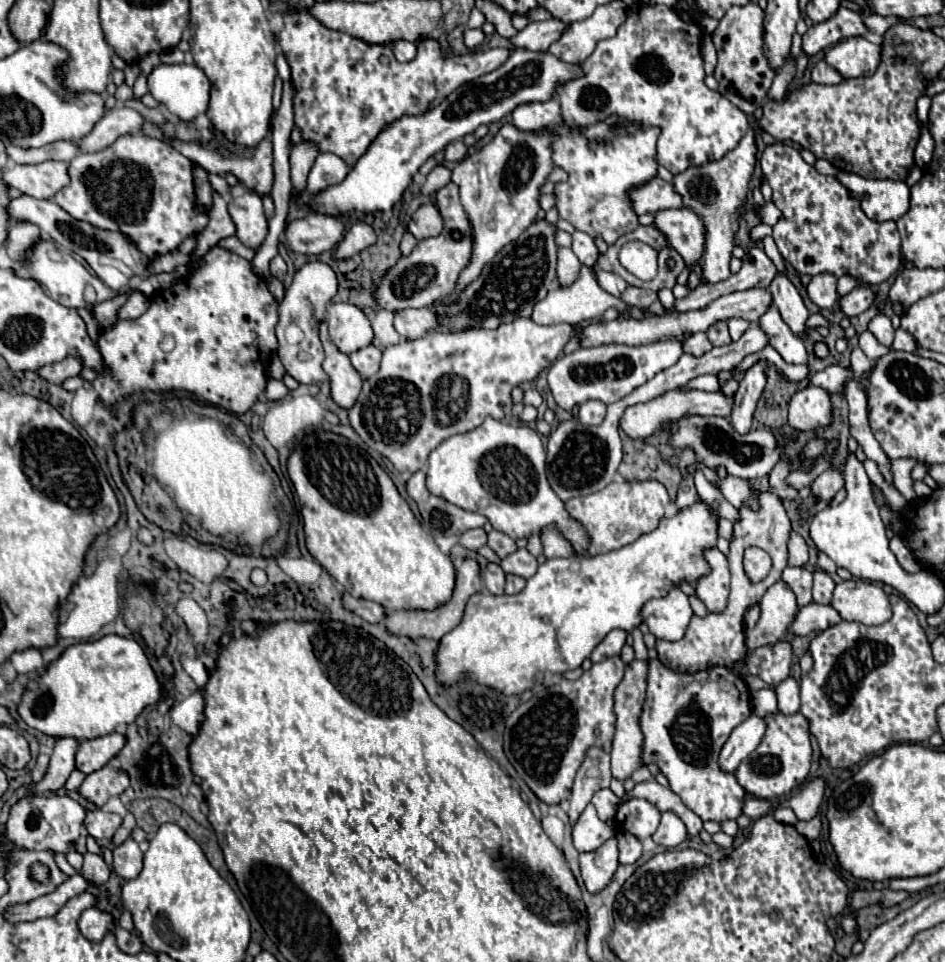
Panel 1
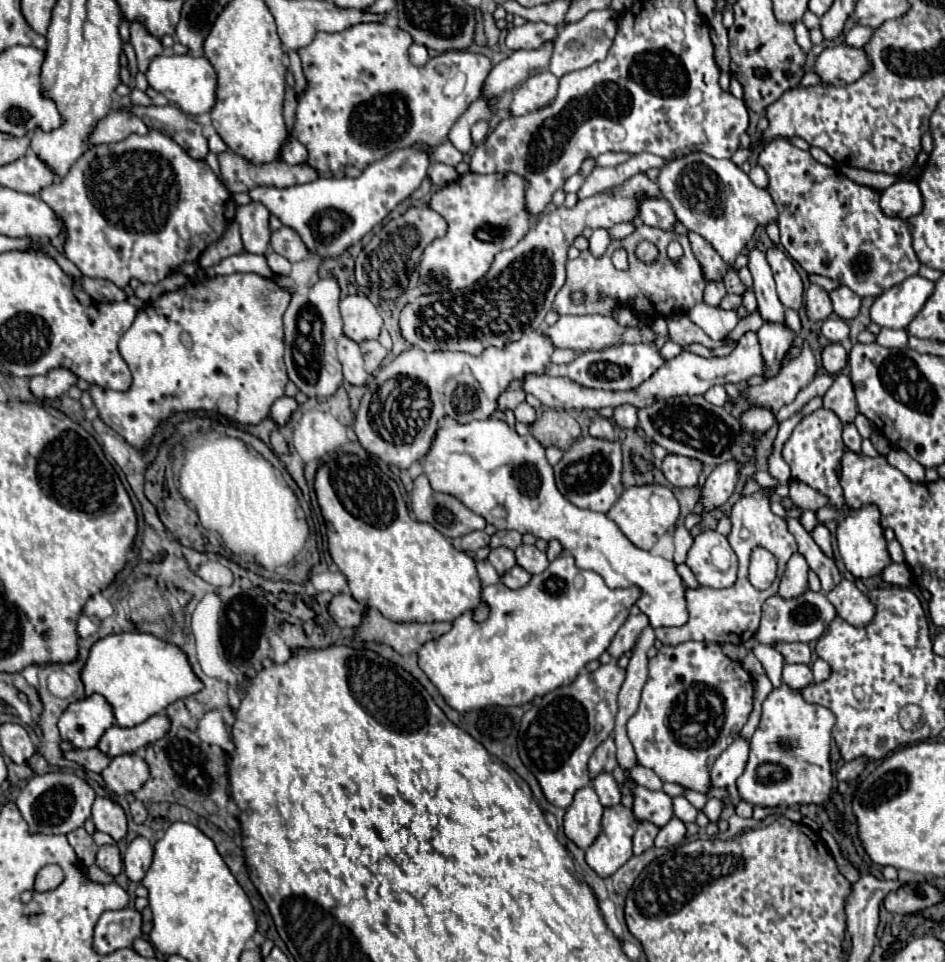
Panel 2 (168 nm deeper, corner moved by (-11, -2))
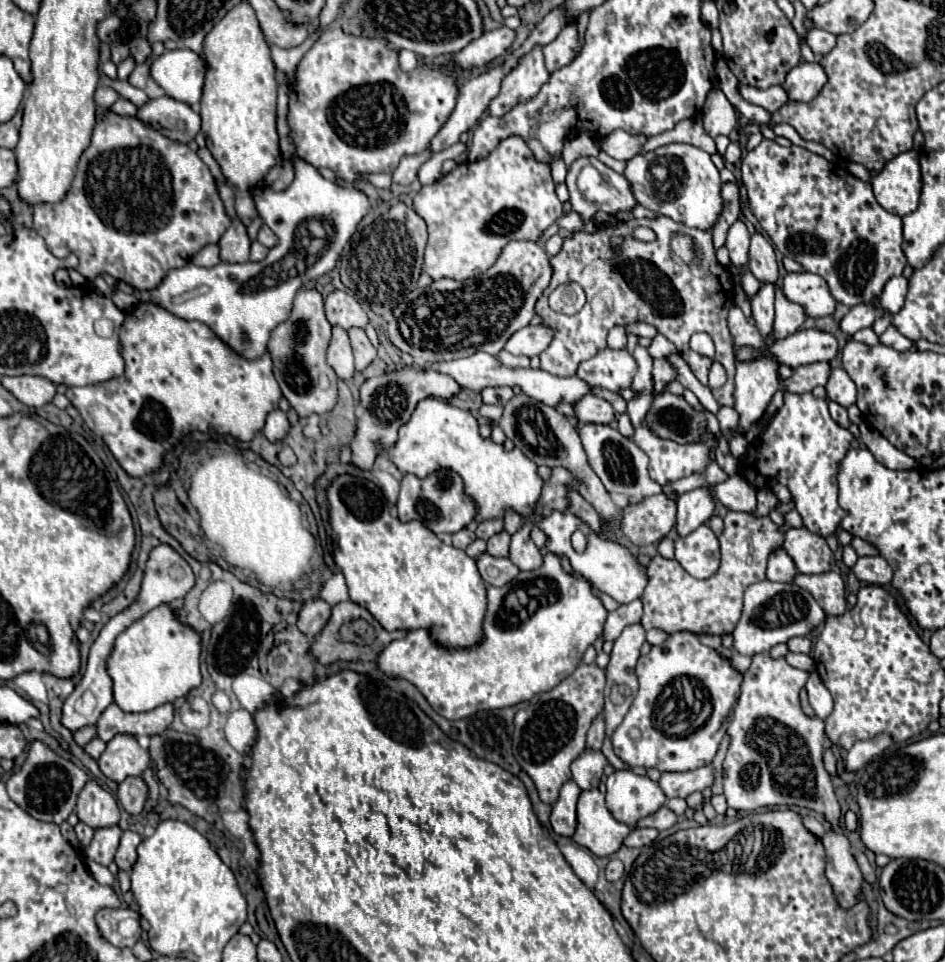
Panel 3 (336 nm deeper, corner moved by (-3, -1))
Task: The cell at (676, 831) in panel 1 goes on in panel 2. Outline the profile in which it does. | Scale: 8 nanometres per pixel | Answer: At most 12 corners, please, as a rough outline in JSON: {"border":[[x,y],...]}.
{"border":[[672,817],[660,827],[654,845],[672,847],[686,835],[680,819]]}

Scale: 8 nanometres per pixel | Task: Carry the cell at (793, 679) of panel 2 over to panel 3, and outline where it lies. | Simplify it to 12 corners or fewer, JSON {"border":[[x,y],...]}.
{"border":[[786,654],[792,668],[812,672],[814,660],[806,654]]}

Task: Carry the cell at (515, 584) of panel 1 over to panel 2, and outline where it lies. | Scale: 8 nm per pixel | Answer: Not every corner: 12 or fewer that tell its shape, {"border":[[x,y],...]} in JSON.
{"border":[[518,565],[500,575],[508,589],[520,589],[530,573]]}

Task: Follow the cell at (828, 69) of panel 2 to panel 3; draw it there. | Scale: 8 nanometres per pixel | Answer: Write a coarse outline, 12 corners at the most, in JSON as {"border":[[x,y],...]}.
{"border":[[800,62],[786,76],[790,100],[810,102],[828,82],[820,62]]}

